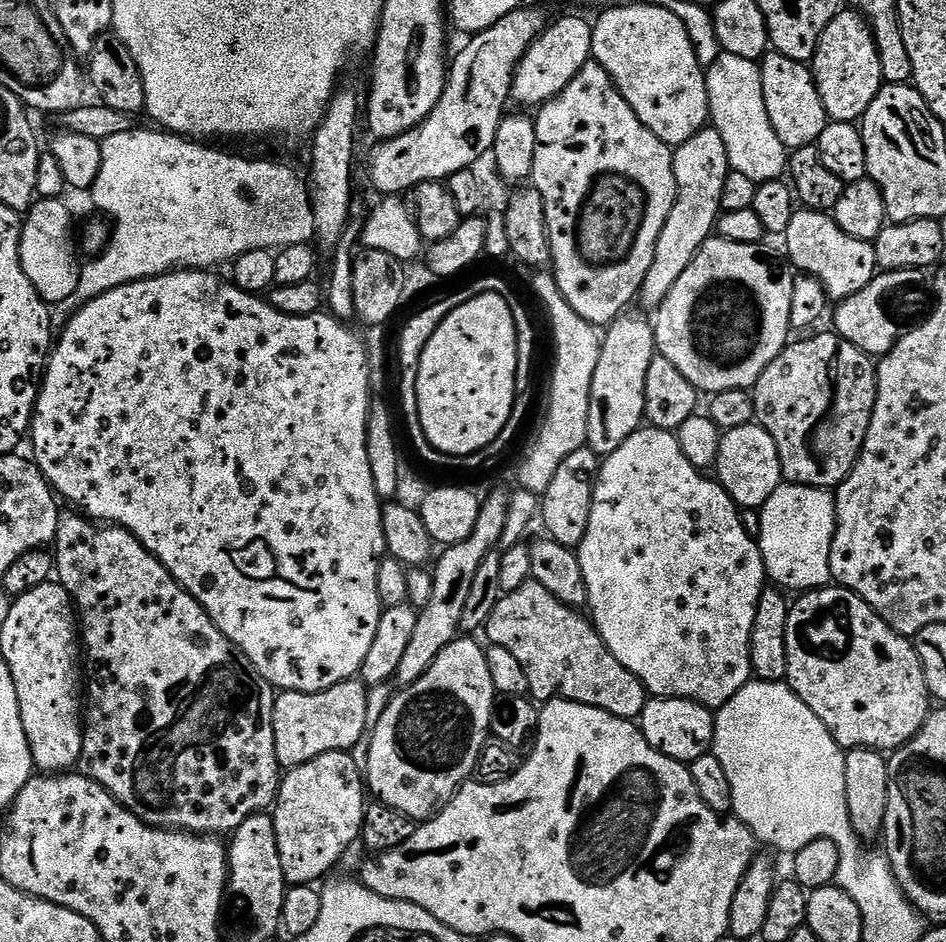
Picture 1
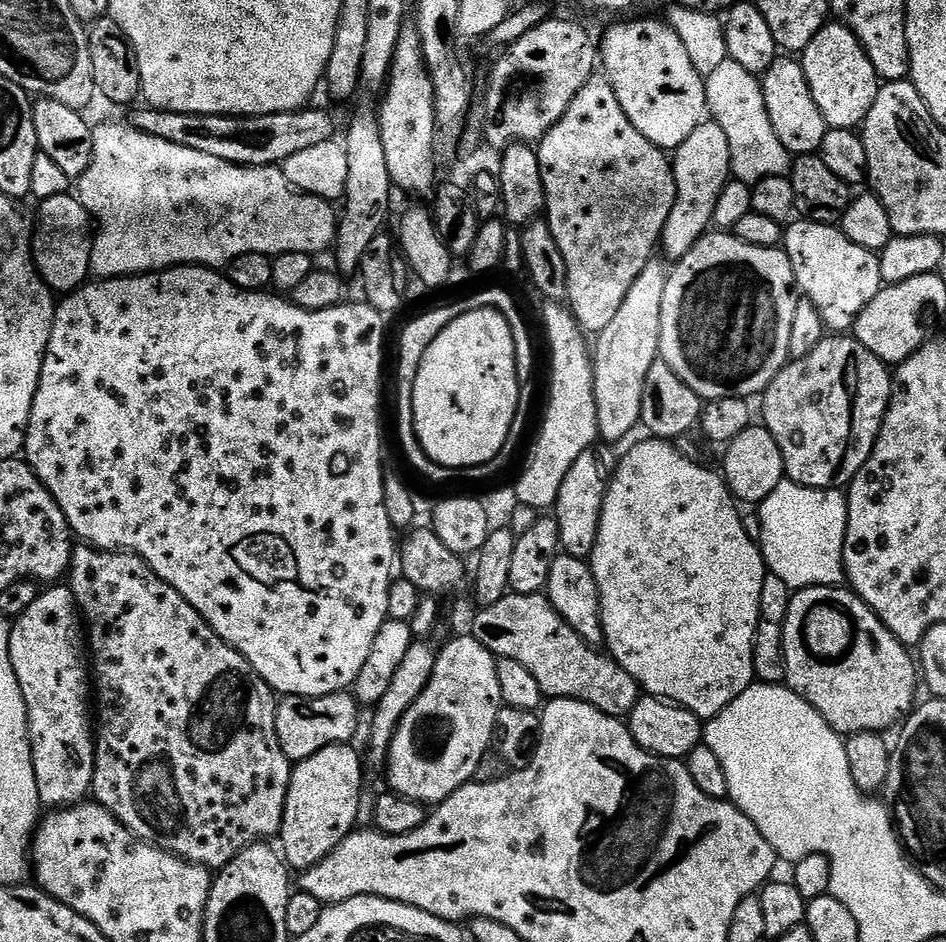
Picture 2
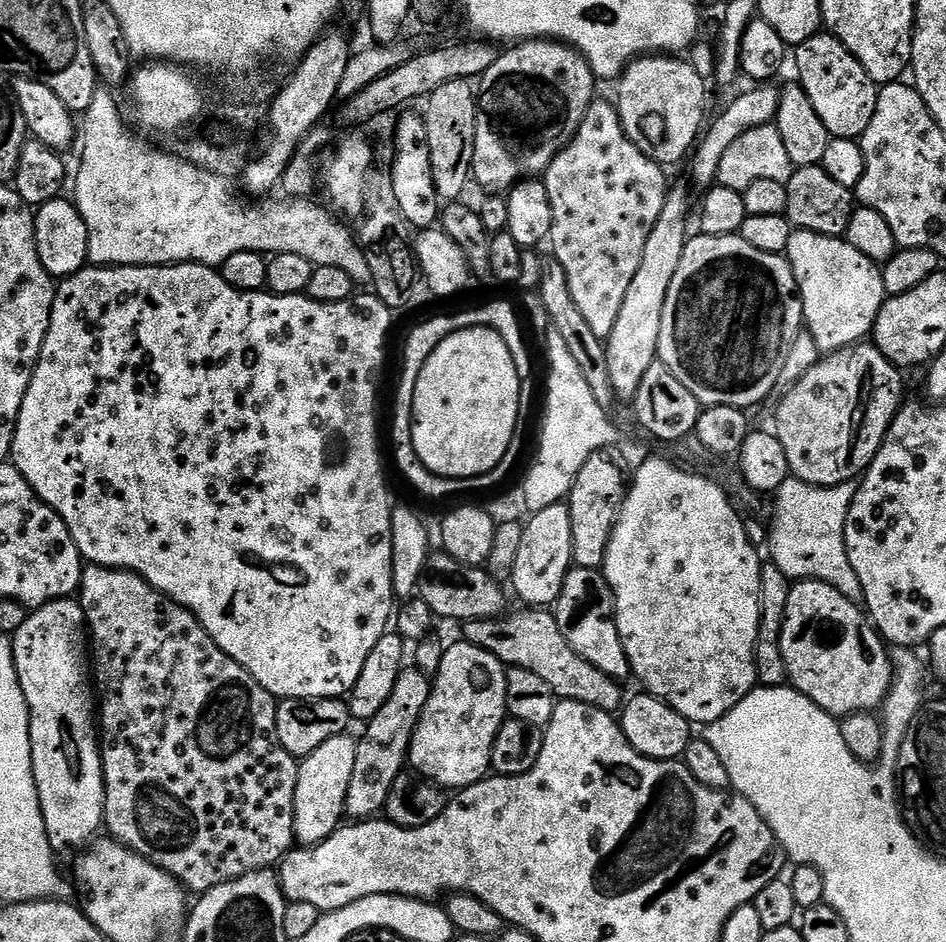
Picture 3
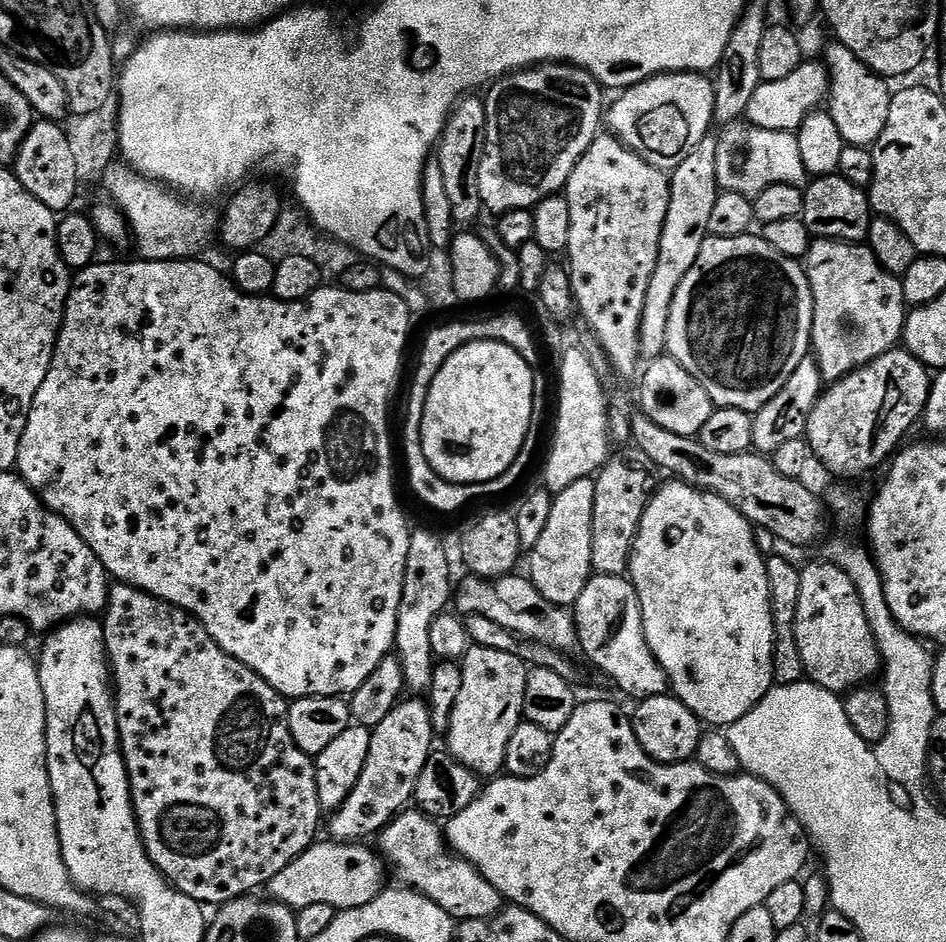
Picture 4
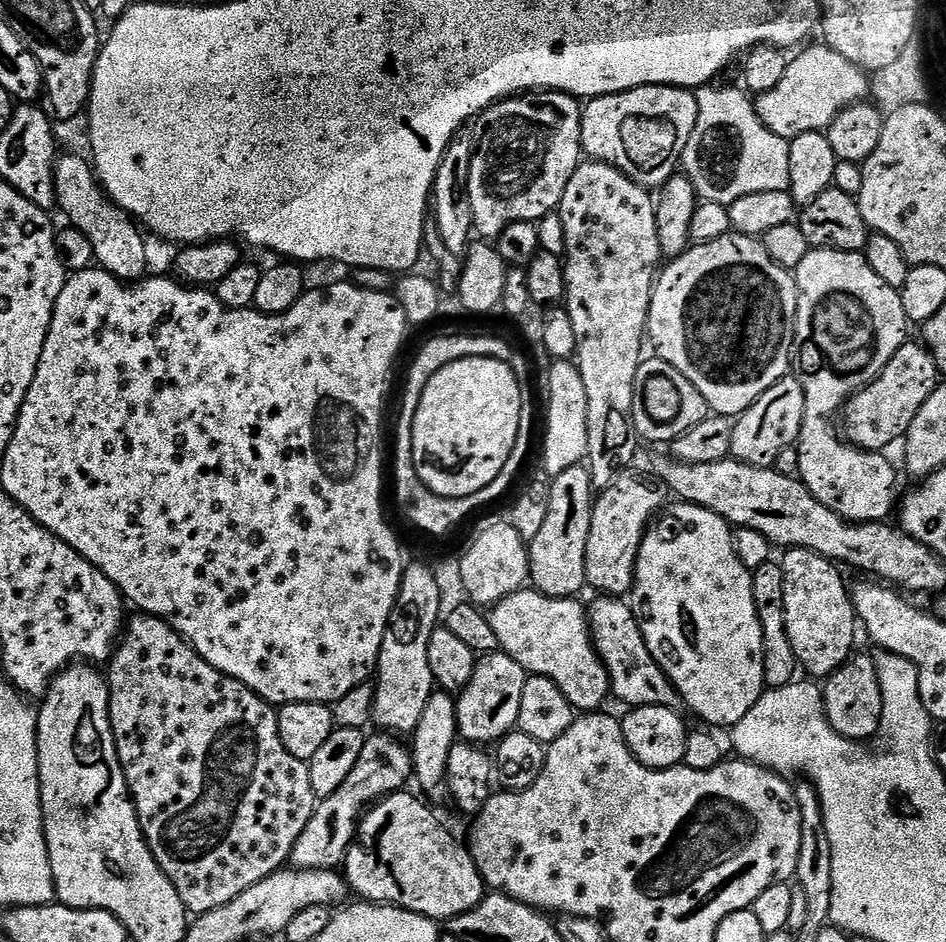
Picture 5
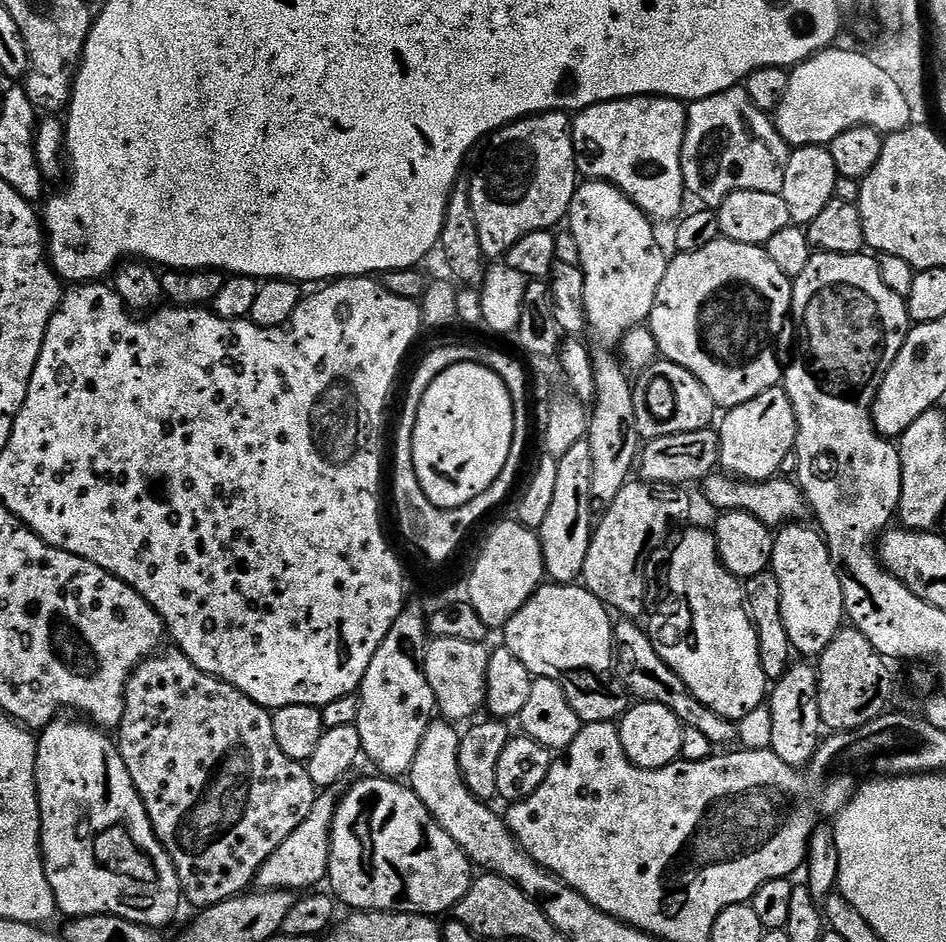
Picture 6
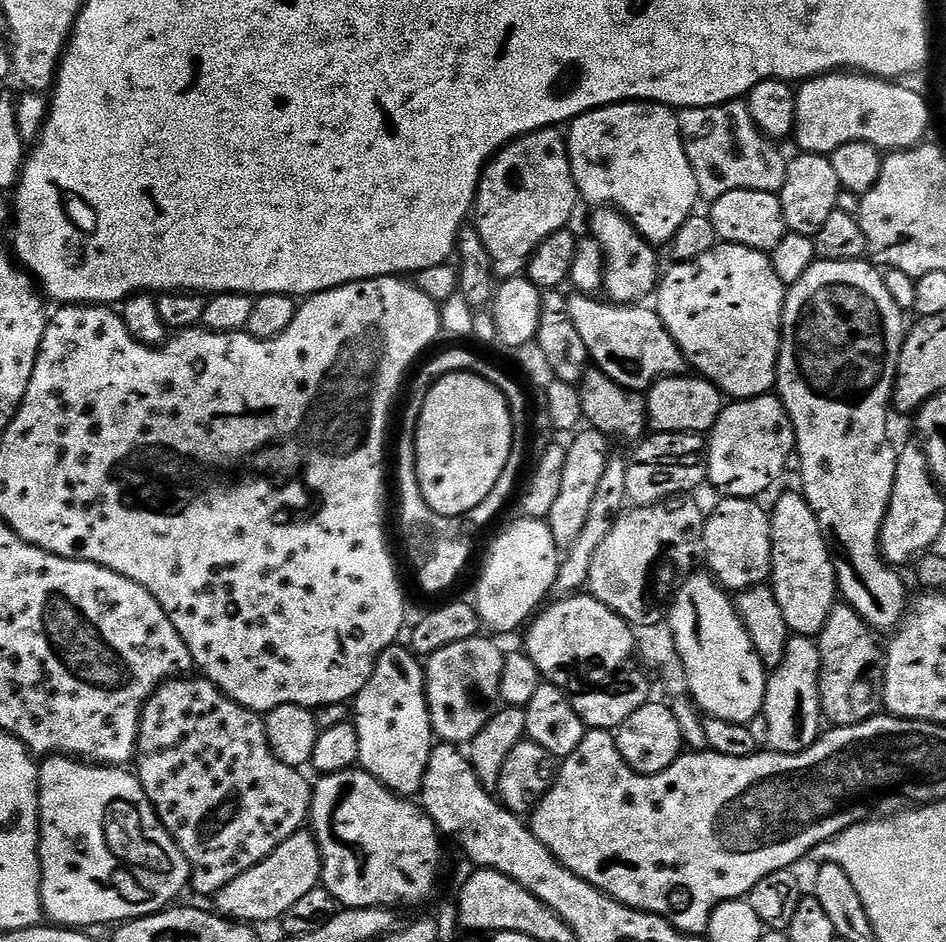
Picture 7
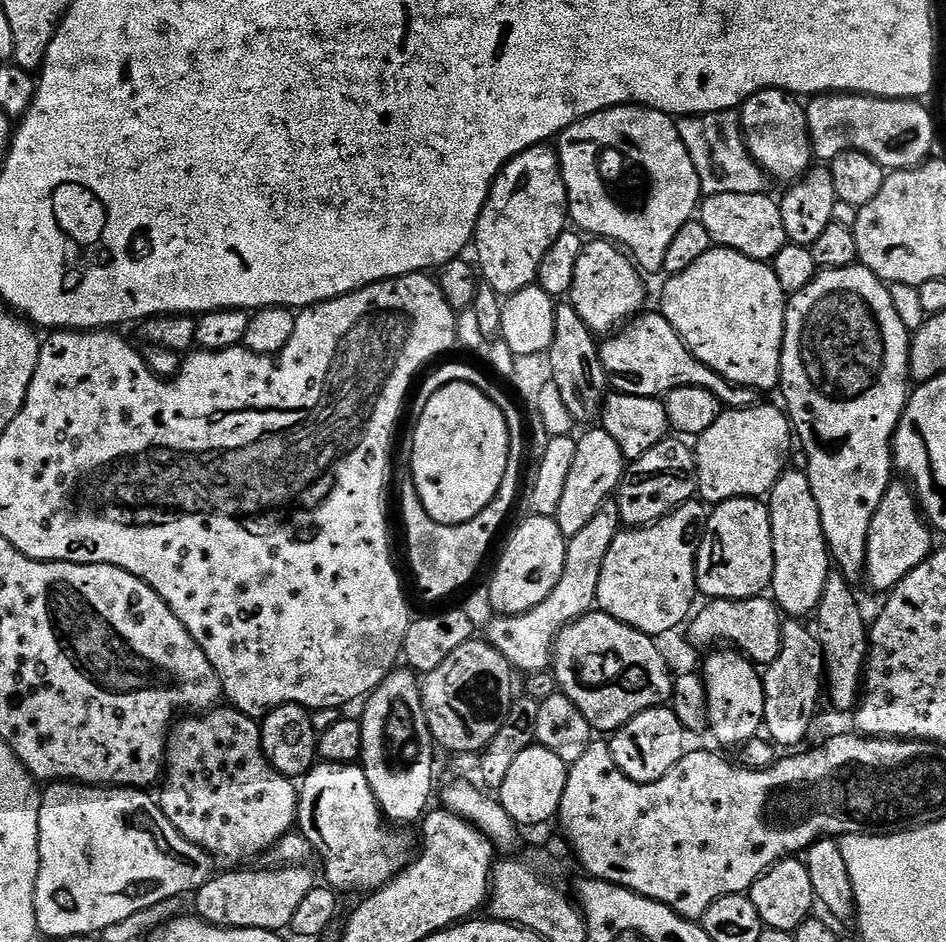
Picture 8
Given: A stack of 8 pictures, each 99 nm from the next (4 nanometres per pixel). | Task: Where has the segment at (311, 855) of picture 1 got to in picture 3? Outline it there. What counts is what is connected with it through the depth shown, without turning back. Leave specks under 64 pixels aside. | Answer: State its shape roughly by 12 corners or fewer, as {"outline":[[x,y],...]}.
{"outline":[[345,734],[299,761],[297,845],[345,819],[357,741]]}

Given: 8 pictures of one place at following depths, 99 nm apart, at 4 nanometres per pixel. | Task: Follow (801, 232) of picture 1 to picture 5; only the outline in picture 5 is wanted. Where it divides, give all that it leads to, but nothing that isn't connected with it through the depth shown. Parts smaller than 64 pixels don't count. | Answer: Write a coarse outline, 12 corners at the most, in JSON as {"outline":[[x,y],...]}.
{"outline":[[864,252],[795,268],[799,479],[857,524],[896,472],[843,439],[844,405],[909,339]]}

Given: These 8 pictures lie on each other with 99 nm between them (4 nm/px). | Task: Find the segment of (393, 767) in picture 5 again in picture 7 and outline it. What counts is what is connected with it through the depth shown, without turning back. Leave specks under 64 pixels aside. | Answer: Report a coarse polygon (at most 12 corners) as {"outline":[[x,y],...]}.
{"outline":[[311,831],[214,897],[219,915],[249,926],[279,921],[324,867]]}

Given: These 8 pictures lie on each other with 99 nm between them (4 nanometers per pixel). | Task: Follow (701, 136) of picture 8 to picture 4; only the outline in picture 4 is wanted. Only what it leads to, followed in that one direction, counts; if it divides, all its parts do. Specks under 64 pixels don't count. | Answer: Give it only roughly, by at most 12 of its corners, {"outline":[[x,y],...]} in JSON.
{"outline":[[725,127],[717,189],[751,198],[806,173],[793,133]]}

